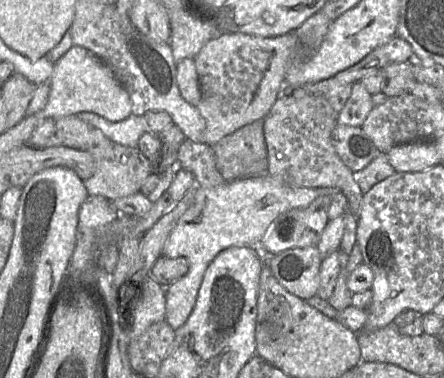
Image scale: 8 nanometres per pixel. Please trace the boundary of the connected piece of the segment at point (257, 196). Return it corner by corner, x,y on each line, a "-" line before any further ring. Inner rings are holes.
271,176
240,178
215,188
195,186
194,202
169,234
162,255
185,257
189,271
166,288
165,320
173,330
179,329
190,316
204,273
211,261
232,246
261,246
269,225
283,212
309,206
317,197
339,192
337,188
293,188

